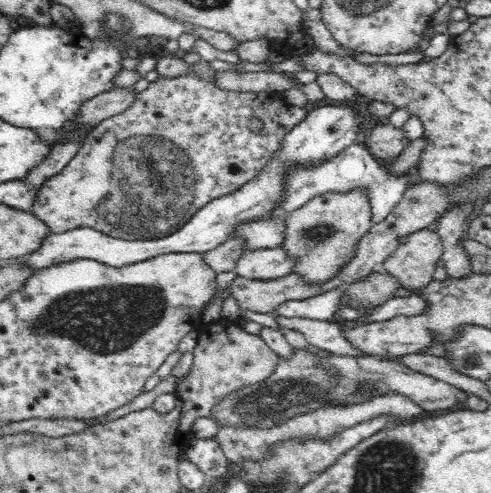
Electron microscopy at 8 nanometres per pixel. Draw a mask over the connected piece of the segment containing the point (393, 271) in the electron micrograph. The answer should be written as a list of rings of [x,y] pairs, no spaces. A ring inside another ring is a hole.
[[[422,229],[409,235],[406,243],[400,243],[382,266],[388,275],[396,278],[398,287],[406,289],[409,295],[420,294],[434,280],[434,271],[441,263],[443,248],[436,231]]]

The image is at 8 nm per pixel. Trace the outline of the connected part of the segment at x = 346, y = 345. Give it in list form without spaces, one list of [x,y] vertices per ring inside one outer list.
[[[278,317],[277,321],[285,330],[290,328],[299,330],[306,337],[308,343],[334,355],[354,356],[358,359],[366,356],[372,357],[372,355],[368,355],[368,353],[353,346],[336,324],[305,318]]]

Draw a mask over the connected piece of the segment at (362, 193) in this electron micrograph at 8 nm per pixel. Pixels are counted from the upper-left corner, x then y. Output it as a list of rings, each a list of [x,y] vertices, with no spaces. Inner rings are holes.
[[[367,190],[324,192],[308,200],[304,207],[291,211],[284,220],[284,242],[280,247],[294,261],[290,273],[300,276],[308,285],[319,287],[341,273],[355,255],[360,239],[373,227],[372,205]]]

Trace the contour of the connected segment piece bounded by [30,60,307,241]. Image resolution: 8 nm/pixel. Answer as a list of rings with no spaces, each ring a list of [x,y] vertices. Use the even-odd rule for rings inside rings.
[[[200,61],[199,64],[191,66],[192,76],[188,77],[166,77],[165,80],[152,82],[147,90],[138,94],[138,100],[130,106],[125,112],[116,114],[102,123],[98,123],[88,134],[86,142],[82,144],[80,152],[72,157],[72,160],[62,169],[62,172],[50,176],[40,184],[40,190],[37,190],[36,200],[32,206],[33,213],[39,220],[42,220],[52,233],[63,233],[75,228],[92,228],[100,233],[104,233],[117,239],[136,241],[137,239],[159,239],[170,233],[176,232],[184,223],[192,220],[192,216],[201,210],[211,200],[226,196],[244,184],[250,182],[258,172],[264,168],[268,160],[281,148],[284,138],[298,123],[305,120],[307,114],[305,108],[297,108],[287,104],[282,93],[248,93],[234,92],[230,90],[221,90],[215,84],[209,82],[213,74],[212,68],[206,61]],[[256,118],[262,120],[262,132],[256,134],[248,128],[248,122]]]

